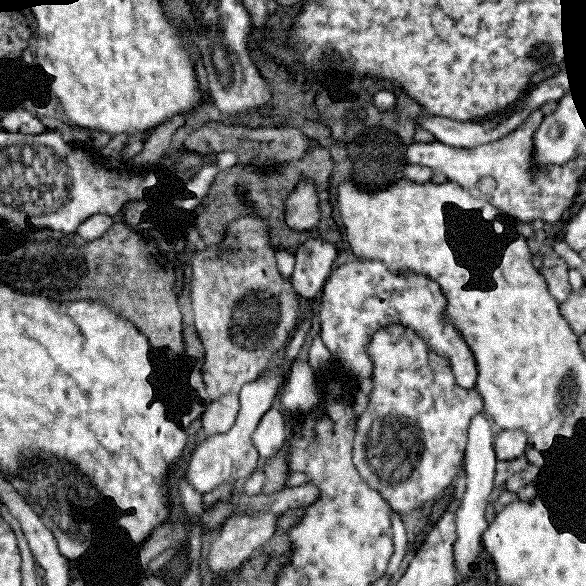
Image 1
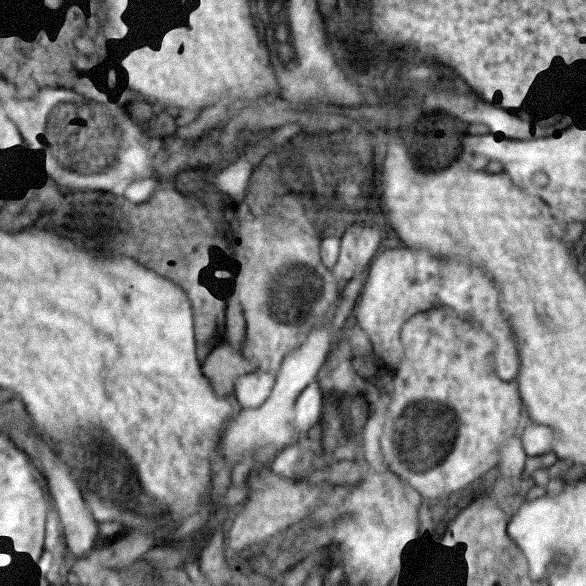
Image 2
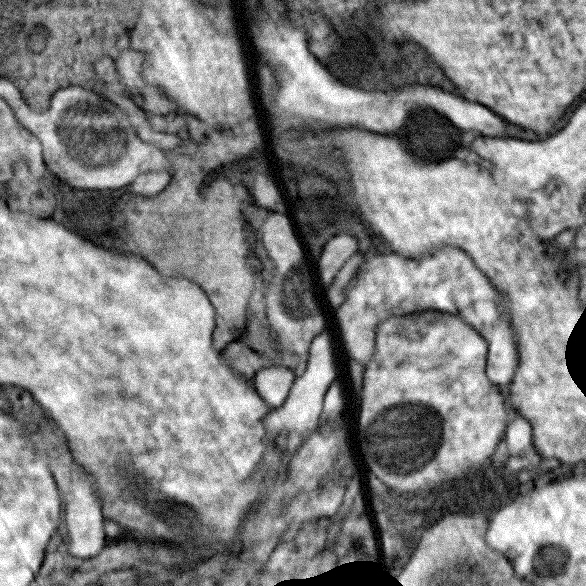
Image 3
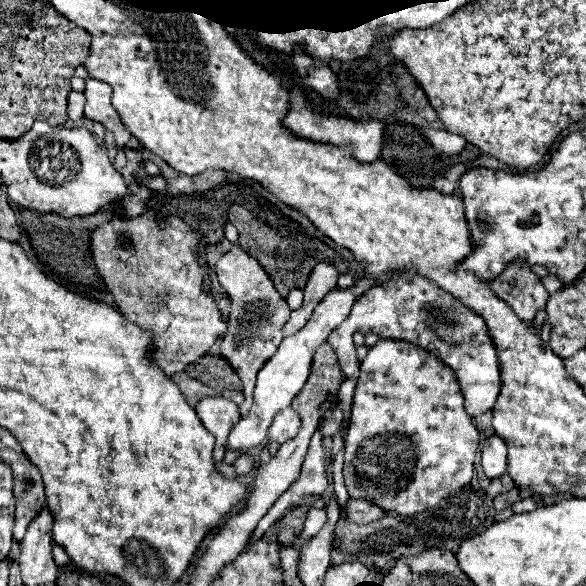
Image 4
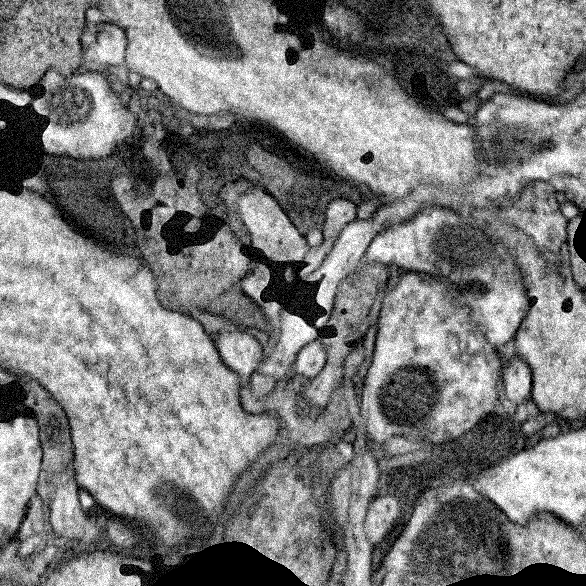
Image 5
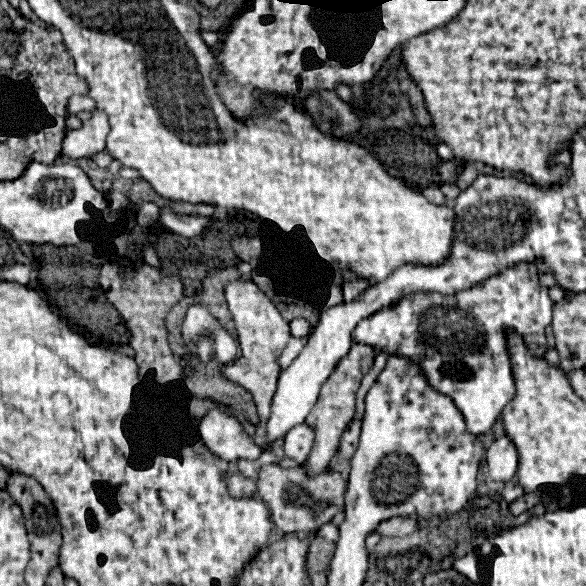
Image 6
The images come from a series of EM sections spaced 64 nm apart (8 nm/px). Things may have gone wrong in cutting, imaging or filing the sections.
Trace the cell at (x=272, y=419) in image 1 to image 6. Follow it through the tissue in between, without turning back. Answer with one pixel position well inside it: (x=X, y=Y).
(x=299, y=442)

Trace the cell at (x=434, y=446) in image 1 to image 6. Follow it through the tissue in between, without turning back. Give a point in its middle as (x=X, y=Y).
(x=416, y=460)

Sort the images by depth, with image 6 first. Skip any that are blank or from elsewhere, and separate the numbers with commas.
6, 5, 4, 3, 2, 1

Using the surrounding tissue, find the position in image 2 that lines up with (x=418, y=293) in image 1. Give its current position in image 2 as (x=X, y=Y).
(x=462, y=282)

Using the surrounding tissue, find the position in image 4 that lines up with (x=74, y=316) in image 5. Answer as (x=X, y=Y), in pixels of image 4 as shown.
(x=52, y=372)

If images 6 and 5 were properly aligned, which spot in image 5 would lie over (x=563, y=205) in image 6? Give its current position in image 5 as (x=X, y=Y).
(x=580, y=124)

